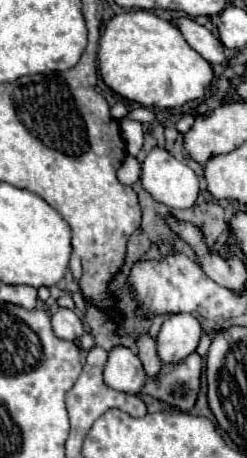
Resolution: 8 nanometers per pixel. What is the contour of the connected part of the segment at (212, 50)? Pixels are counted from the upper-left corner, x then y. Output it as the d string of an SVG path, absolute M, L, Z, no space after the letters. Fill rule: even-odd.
M173 18L171 24L175 28L179 28L179 32L183 34L183 38L187 40L187 44L199 52L207 62L211 64L221 64L225 60L225 54L223 54L223 46L221 42L201 24L197 24L195 20L191 18Z

